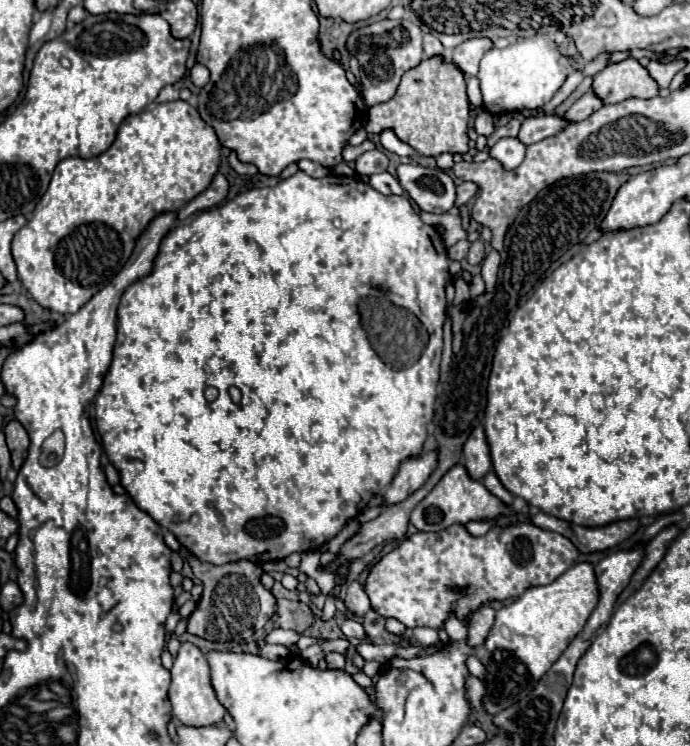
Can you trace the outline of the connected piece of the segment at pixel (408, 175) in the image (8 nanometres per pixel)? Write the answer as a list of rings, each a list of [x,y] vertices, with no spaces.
[[[402,164],[398,166],[398,180],[420,210],[446,214],[454,208],[456,184],[444,170]]]

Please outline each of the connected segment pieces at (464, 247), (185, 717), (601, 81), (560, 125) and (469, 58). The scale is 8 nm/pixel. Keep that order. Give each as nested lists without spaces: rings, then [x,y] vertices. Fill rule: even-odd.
[[[460,240],[460,242],[456,242],[454,246],[448,248],[448,258],[462,262],[466,258],[466,254],[468,254],[468,248],[470,248],[470,242],[468,240]]]
[[[184,642],[178,656],[174,658],[172,666],[172,682],[170,682],[170,702],[172,702],[172,714],[174,718],[184,726],[216,726],[222,722],[226,708],[218,702],[214,688],[210,684],[210,666],[206,662],[206,656],[200,652],[198,646]]]
[[[632,58],[598,72],[594,76],[594,90],[606,104],[618,104],[628,98],[654,98],[660,94],[656,80]]]
[[[540,114],[540,116],[532,116],[532,118],[526,118],[522,122],[518,140],[524,142],[526,146],[530,146],[534,142],[540,142],[540,140],[546,140],[546,138],[556,136],[564,128],[566,128],[566,122],[562,122],[562,116],[560,114]]]
[[[472,38],[462,42],[460,46],[454,48],[452,62],[466,74],[466,76],[476,76],[478,74],[478,64],[486,50],[492,50],[494,42],[490,38]]]

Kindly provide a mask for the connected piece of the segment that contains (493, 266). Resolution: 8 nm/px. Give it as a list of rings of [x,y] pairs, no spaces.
[[[492,250],[484,264],[482,264],[482,278],[484,278],[484,283],[486,286],[486,292],[494,292],[496,290],[496,272],[498,272],[498,264],[500,264],[500,256],[496,250]]]

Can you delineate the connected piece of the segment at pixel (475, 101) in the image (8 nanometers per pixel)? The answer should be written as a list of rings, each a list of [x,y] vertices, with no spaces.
[[[468,78],[468,98],[472,106],[482,106],[482,92],[478,86],[478,78]]]

